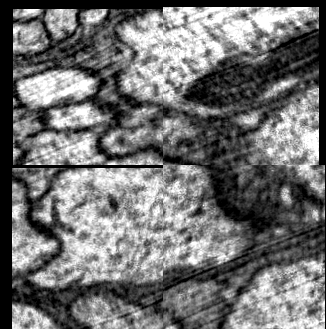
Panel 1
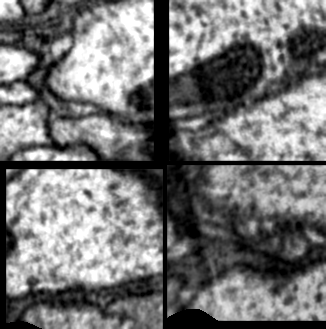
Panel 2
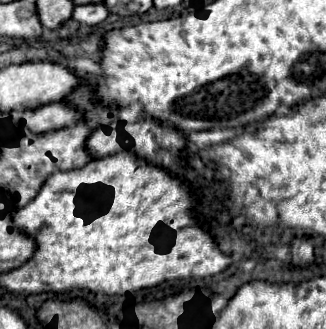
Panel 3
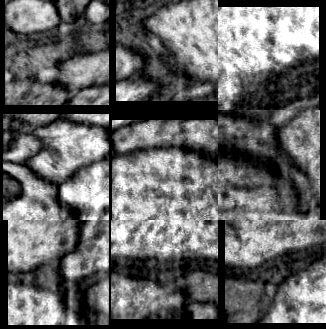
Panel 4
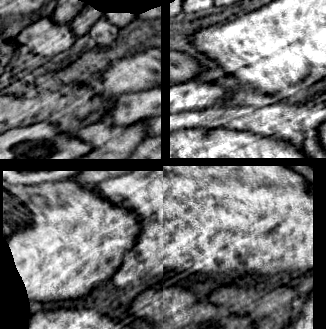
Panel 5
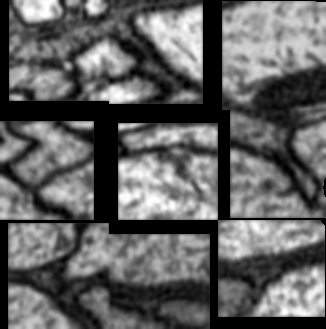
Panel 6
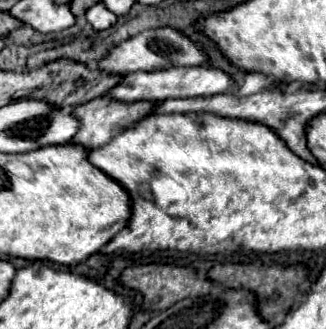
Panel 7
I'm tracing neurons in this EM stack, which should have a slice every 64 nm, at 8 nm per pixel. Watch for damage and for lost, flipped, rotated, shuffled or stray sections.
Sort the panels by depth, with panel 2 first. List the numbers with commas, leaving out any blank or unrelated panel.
2, 3, 1, 4, 6, 5, 7

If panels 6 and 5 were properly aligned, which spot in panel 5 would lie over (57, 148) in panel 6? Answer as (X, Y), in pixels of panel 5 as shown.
(101, 150)

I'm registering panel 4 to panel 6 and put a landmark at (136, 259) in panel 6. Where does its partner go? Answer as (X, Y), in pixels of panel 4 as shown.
(165, 227)

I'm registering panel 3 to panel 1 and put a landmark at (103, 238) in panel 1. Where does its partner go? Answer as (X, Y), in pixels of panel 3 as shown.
(83, 241)

